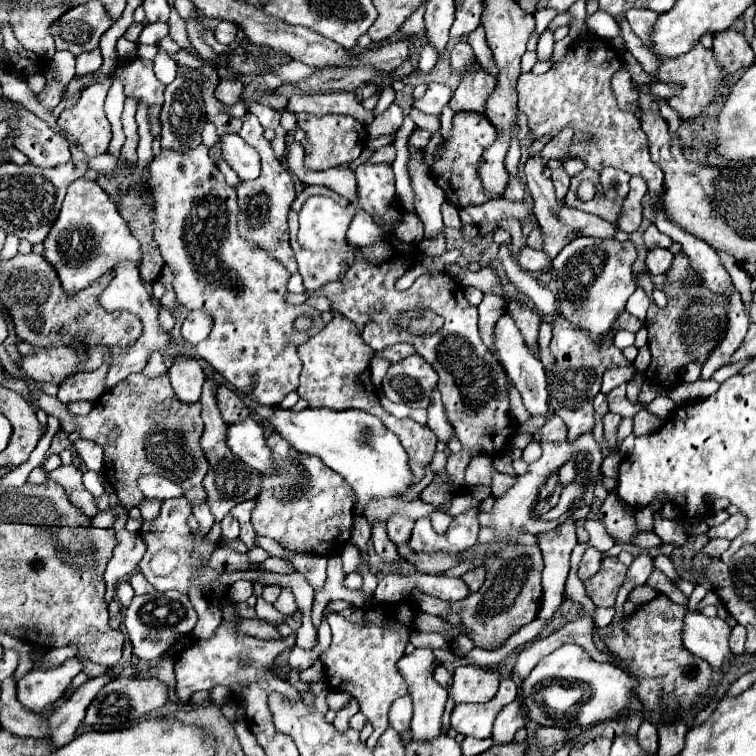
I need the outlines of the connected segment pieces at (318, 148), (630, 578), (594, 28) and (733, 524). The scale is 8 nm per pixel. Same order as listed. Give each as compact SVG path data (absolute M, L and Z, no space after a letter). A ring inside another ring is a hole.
M296 114L300 128L306 132L308 148L304 152L304 168L306 170L328 170L338 166L338 162L356 160L368 140L368 132L364 124L354 120L352 116L342 114L328 114L328 116L314 116L314 114Z
M640 554L640 556L634 558L634 562L630 564L630 568L626 572L626 578L624 578L624 582L622 582L620 590L618 590L614 605L616 614L612 623L618 624L618 622L622 622L624 619L623 605L626 602L626 598L628 598L628 594L630 594L630 590L634 586L638 586L638 584L646 584L646 580L648 580L648 576L650 576L652 570L654 570L654 560L650 556Z
M596 10L592 16L588 16L586 26L588 26L590 32L594 32L594 34L598 34L602 38L608 38L608 40L612 40L614 36L620 34L618 22L604 10Z
M734 514L734 516L730 516L724 524L722 524L722 528L708 528L708 532L706 532L706 536L708 538L728 538L728 540L734 540L736 536L740 536L744 530L746 530L746 516L742 516L742 514Z

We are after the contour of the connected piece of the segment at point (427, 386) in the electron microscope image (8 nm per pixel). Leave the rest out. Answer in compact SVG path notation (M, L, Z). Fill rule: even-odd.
M414 354L400 364L392 364L382 380L382 392L392 402L404 402L410 408L428 408L432 392L438 388L434 368Z

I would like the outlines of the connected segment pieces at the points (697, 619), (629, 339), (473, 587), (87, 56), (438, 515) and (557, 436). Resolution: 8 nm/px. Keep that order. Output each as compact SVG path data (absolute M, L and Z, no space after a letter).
M686 610L682 642L692 654L706 660L714 670L722 670L732 654L728 646L728 636L730 626L724 620L708 618L702 612Z
M618 330L616 336L614 336L614 346L622 350L622 348L626 348L630 344L634 344L634 334L626 332L626 330Z
M484 566L474 568L472 572L466 572L462 578L468 582L470 592L478 592L478 588L484 584L484 578L486 578L486 568L484 568Z
M100 50L94 52L82 52L80 56L76 56L76 74L92 74L102 66L102 54Z
M436 511L429 516L434 530L440 534L444 534L447 530L447 524L452 520L452 517L446 513Z
M559 416L548 418L546 424L540 428L540 440L542 442L562 442L566 439L566 426Z

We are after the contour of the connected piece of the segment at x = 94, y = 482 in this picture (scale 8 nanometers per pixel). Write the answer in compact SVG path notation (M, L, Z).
M90 470L84 474L84 486L92 492L94 498L98 498L98 496L104 492L104 484L102 484L102 480L100 480L100 474L90 472Z

